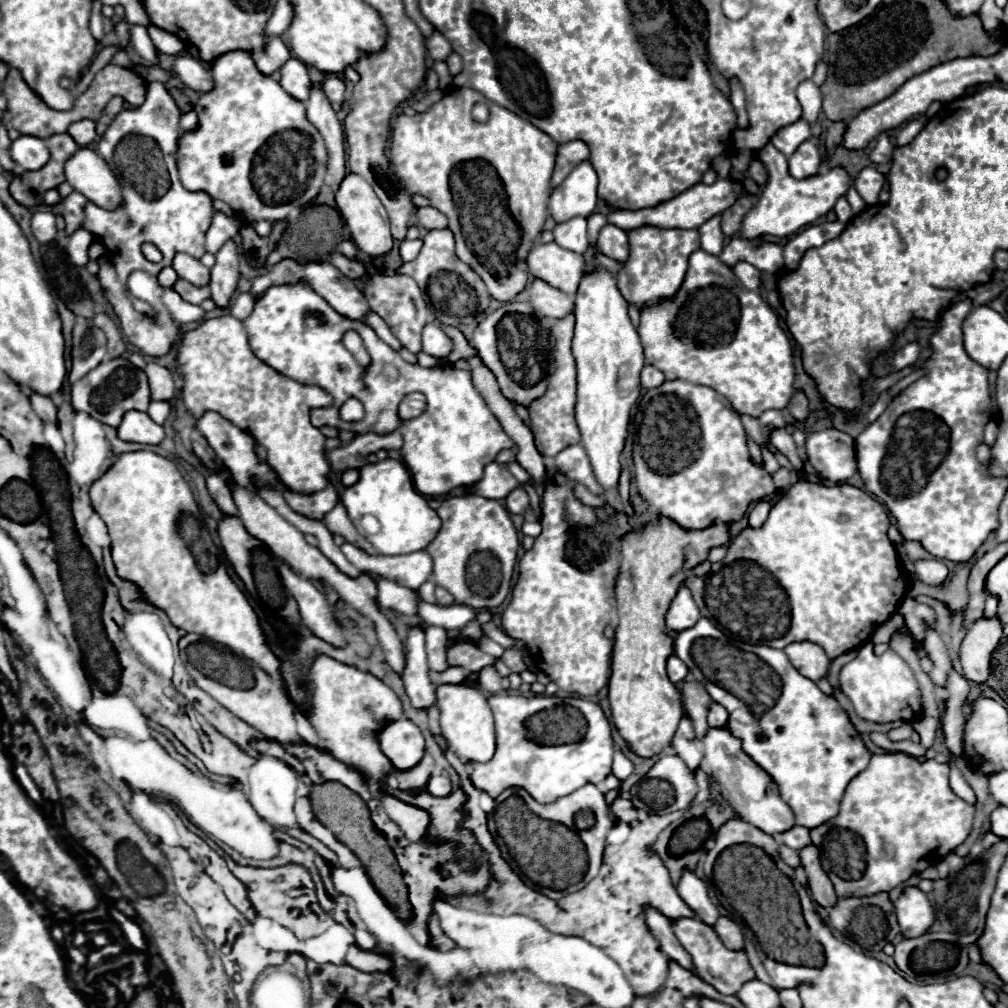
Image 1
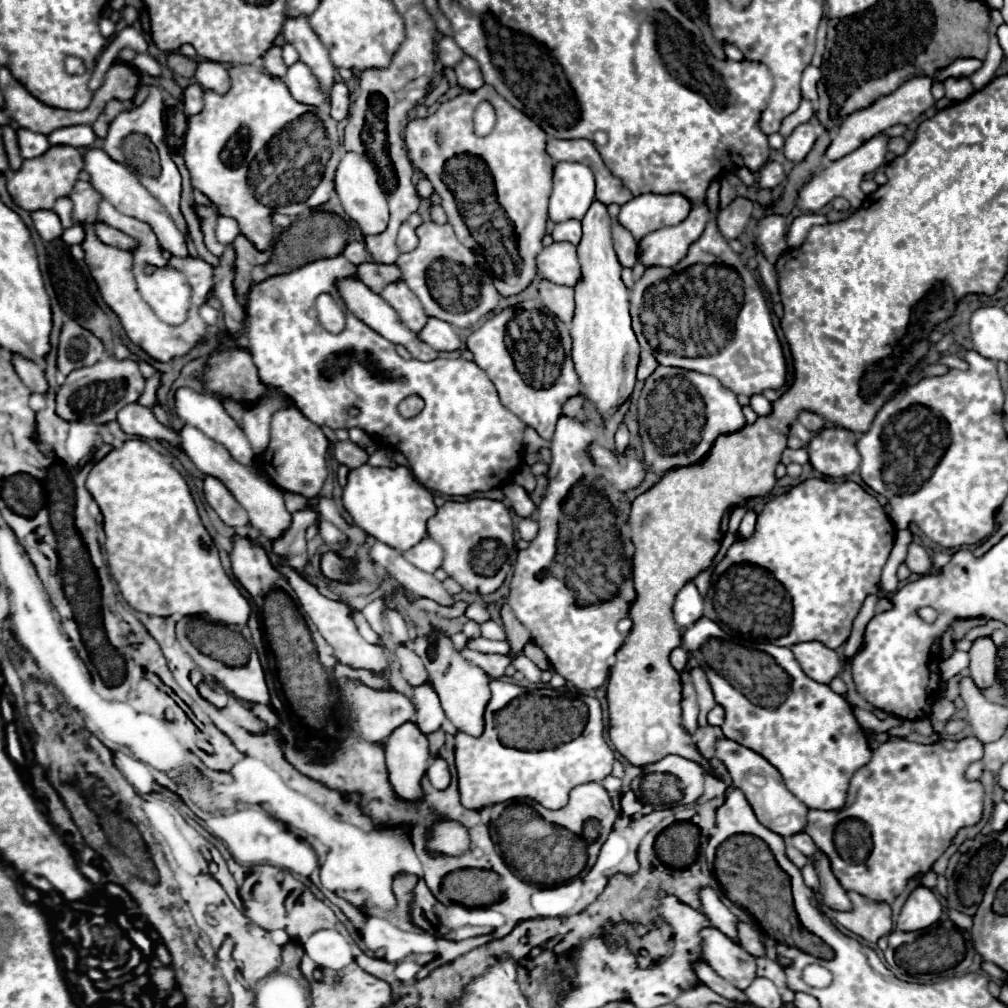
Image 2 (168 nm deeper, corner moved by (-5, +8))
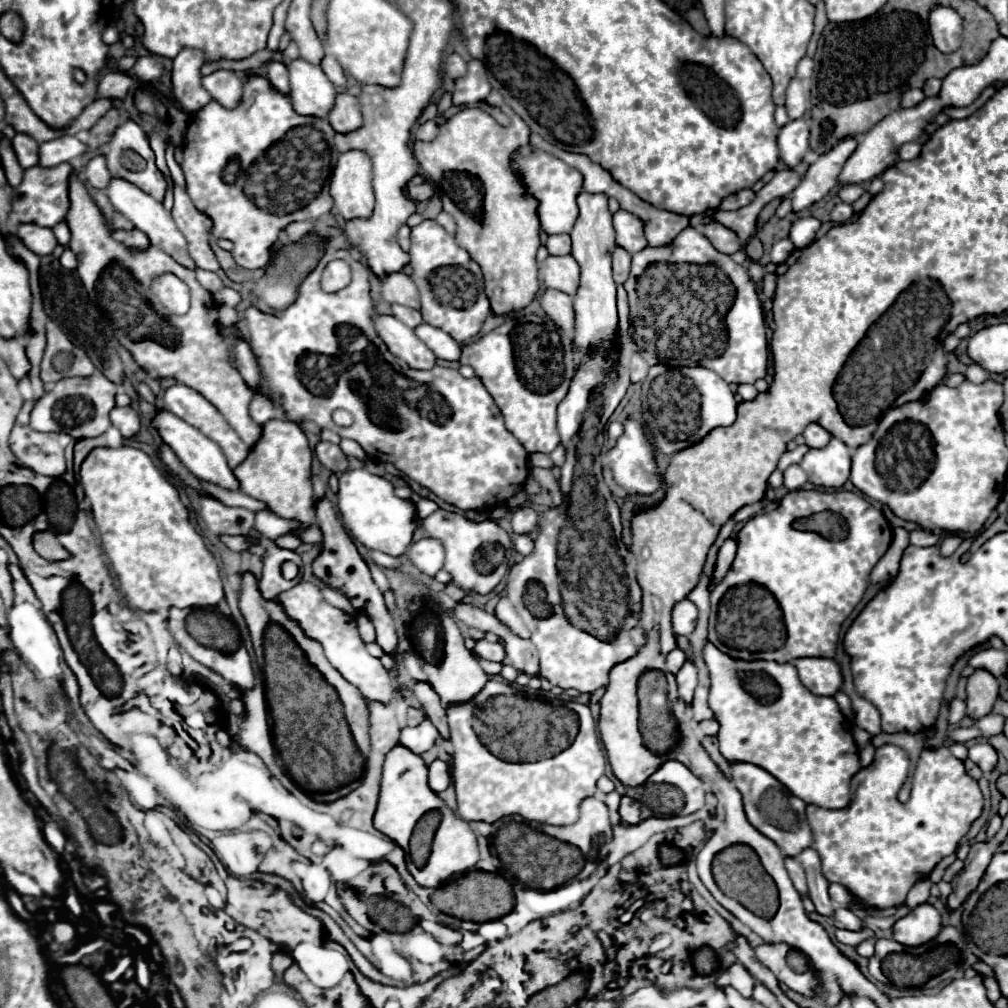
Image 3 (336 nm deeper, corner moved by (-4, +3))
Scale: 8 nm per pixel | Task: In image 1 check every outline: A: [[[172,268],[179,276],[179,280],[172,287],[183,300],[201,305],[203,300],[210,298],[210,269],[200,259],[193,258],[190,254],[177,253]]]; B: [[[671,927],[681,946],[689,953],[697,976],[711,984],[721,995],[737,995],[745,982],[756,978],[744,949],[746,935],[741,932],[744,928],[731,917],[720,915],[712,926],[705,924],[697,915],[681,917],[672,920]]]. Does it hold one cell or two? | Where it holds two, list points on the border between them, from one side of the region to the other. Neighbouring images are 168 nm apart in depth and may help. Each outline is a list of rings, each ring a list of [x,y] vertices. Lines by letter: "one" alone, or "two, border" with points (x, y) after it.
A: two, border (179, 279), (182, 278), (194, 285), (208, 287)
B: two, border (712, 926), (712, 929), (726, 947), (743, 949)

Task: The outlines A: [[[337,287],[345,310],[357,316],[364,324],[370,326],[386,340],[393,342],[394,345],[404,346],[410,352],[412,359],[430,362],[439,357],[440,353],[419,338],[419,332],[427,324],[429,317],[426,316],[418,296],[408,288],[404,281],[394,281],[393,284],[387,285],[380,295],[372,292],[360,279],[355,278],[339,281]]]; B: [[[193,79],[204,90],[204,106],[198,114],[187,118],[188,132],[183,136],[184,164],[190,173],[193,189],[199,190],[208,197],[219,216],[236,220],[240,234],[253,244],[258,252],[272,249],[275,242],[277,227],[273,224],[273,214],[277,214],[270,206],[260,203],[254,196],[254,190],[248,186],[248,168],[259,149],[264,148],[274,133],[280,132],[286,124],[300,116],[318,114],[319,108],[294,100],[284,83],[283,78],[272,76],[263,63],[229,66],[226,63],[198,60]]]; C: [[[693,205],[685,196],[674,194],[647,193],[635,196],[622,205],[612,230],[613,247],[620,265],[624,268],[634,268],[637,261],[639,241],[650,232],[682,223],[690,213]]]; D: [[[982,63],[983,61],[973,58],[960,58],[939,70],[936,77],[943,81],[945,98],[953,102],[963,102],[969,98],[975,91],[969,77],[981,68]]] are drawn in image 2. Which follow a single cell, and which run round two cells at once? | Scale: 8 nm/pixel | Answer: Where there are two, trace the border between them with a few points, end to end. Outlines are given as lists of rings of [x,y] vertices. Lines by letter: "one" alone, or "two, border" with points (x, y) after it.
A: two, border (378, 295), (399, 315), (401, 320), (411, 330), (418, 333)
B: two, border (230, 66), (228, 68), (230, 87), (226, 93), (221, 94), (211, 89), (204, 91)
C: two, border (616, 222), (628, 232), (638, 243)
D: two, border (969, 76), (949, 76), (943, 81)

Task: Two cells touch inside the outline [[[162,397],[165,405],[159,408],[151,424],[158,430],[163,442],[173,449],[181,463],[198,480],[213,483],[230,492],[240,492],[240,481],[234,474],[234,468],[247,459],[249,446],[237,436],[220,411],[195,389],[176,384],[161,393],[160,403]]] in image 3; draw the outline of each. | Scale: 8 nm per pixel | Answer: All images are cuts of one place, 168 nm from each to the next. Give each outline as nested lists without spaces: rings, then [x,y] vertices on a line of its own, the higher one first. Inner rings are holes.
[[[176,384],[161,393],[160,403],[162,397],[163,403],[165,403],[165,405],[162,405],[162,409],[170,411],[173,415],[177,415],[179,419],[183,419],[183,421],[195,427],[195,429],[199,429],[199,431],[209,437],[211,441],[215,441],[221,448],[221,451],[223,451],[228,464],[232,468],[238,467],[242,461],[247,459],[250,452],[249,446],[237,436],[235,430],[227,423],[227,420],[225,420],[225,417],[222,416],[220,411],[216,409],[208,399],[202,397],[201,393],[187,387],[187,385]]]
[[[159,408],[151,424],[158,430],[163,442],[173,449],[181,463],[189,469],[191,474],[198,477],[198,480],[213,483],[218,485],[218,488],[228,489],[230,492],[240,492],[240,481],[234,474],[234,468],[228,464],[223,451],[215,441],[211,441],[199,429],[195,429],[183,419],[179,419],[177,415],[173,415],[170,411],[162,408]]]

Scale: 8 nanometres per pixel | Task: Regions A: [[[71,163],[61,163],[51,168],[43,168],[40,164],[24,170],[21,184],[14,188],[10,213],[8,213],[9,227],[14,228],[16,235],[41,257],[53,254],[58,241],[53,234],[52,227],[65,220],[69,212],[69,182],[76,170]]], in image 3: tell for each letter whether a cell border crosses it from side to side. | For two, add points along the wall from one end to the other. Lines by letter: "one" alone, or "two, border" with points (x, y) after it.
A: two, border (13, 227), (24, 222), (34, 222), (51, 228)

